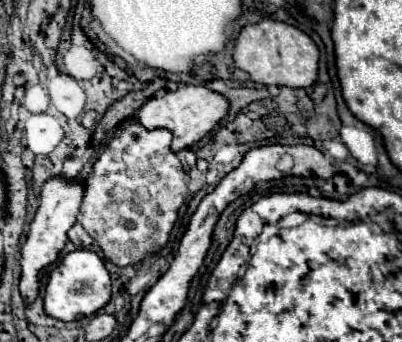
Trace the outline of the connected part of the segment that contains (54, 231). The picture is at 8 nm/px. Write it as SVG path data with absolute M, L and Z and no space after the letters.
M55 176L55 178L51 178L51 180L45 182L45 186L41 190L41 198L39 198L41 204L37 208L35 220L29 226L27 240L25 240L23 248L21 248L21 280L19 280L19 292L21 292L21 298L25 300L27 306L31 306L33 300L39 296L43 270L49 264L57 262L59 252L63 250L63 246L67 242L67 230L77 220L81 198L83 198L83 188L81 188L81 184L77 184L73 180L65 180L61 176Z

